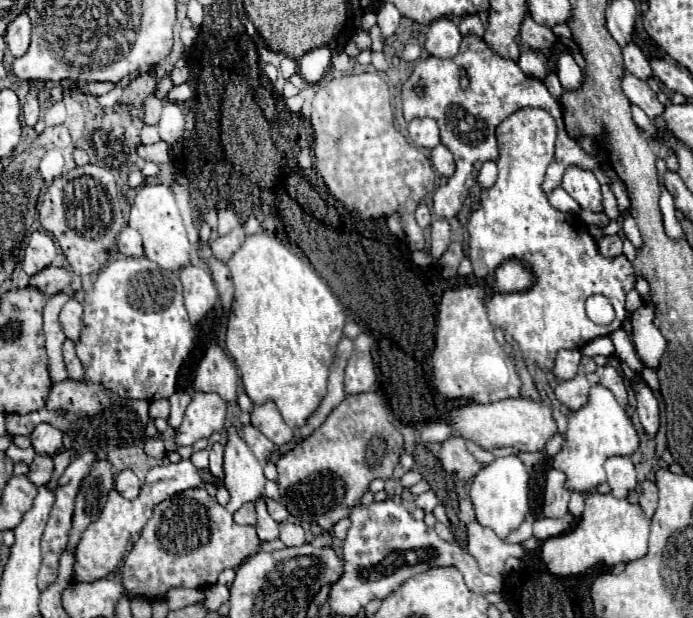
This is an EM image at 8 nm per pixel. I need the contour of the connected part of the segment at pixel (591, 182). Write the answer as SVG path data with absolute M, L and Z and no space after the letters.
M570 165L562 177L562 189L570 197L574 197L582 209L602 211L600 183L592 171L582 169L578 165Z

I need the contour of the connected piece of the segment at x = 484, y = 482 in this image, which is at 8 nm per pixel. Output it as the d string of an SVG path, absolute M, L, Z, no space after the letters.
M518 455L496 457L492 463L484 465L470 481L470 497L474 503L478 523L490 527L500 539L504 539L512 529L516 529L524 521L526 513L530 511L528 487L530 475Z

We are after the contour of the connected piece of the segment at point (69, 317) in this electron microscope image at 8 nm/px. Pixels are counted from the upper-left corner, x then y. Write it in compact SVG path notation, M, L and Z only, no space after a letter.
M76 299L68 301L68 303L64 305L62 313L60 313L60 325L62 325L62 329L64 329L64 335L66 335L68 339L72 339L72 341L78 341L78 337L80 337L82 313L84 313L84 311L82 311L82 305L80 305Z

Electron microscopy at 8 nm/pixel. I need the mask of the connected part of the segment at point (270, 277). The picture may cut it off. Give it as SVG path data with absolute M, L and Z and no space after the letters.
M264 231L246 237L242 247L230 257L228 267L236 291L228 317L226 349L242 375L244 391L254 405L274 401L286 425L292 429L302 427L326 395L328 371L346 323L344 307L308 261L288 251L276 237L270 237Z

